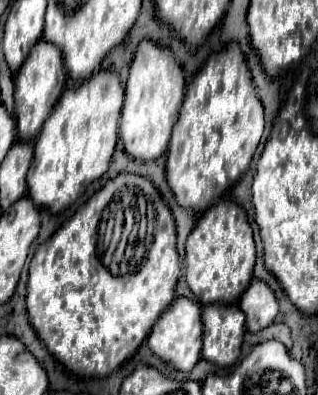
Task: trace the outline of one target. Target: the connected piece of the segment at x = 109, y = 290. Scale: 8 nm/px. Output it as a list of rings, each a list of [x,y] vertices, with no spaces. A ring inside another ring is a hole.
[[[122,173],[122,175],[118,175],[116,179],[108,181],[98,193],[94,193],[94,195],[86,201],[86,205],[82,205],[82,207],[76,211],[76,215],[74,215],[68,223],[64,223],[64,227],[60,227],[46,243],[42,243],[42,245],[36,249],[34,259],[32,259],[32,263],[30,263],[30,271],[28,271],[28,295],[26,295],[26,307],[28,307],[30,323],[32,323],[32,327],[36,329],[40,341],[44,343],[44,347],[64,365],[67,372],[73,375],[80,375],[80,377],[108,377],[116,367],[120,367],[128,357],[132,357],[132,355],[136,353],[136,349],[138,349],[138,347],[142,345],[142,341],[148,337],[152,325],[160,319],[160,315],[170,307],[170,303],[172,303],[174,297],[176,297],[176,281],[178,281],[178,277],[180,277],[180,255],[178,255],[178,251],[176,251],[176,223],[174,223],[172,213],[170,213],[170,209],[168,209],[168,205],[166,205],[166,201],[164,201],[162,197],[160,197],[160,223],[158,223],[158,227],[154,229],[154,241],[152,241],[152,245],[150,245],[150,249],[148,249],[148,255],[146,255],[144,263],[136,269],[136,273],[128,273],[128,275],[122,275],[122,277],[114,277],[114,275],[100,263],[100,259],[98,259],[98,255],[96,255],[98,225],[100,225],[102,213],[104,213],[104,209],[114,201],[114,197],[116,197],[124,187],[130,187],[130,185],[134,183],[134,179],[140,179],[140,177],[134,177],[134,175],[130,175],[130,173]]]

